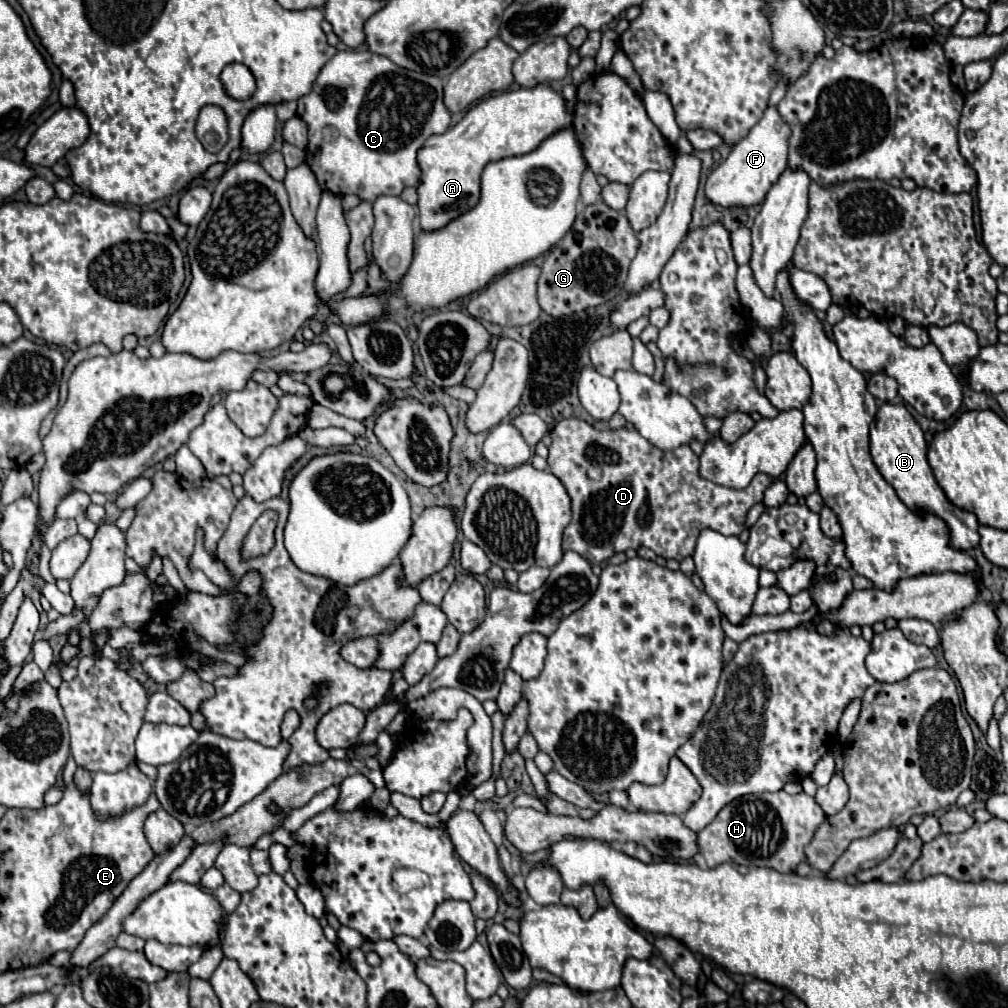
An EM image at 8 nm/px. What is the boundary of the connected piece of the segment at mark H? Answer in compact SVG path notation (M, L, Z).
M786 791L762 793L760 797L744 795L728 803L718 817L698 833L700 853L710 869L722 863L770 867L780 873L792 873L806 859L804 847L810 843L816 827L826 819L814 797L804 791L788 795Z

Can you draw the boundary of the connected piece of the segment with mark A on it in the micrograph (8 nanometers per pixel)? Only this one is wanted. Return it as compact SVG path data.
M540 83L534 89L514 89L514 91L504 91L498 95L492 95L478 105L474 105L460 123L450 127L442 135L432 135L426 139L422 149L418 151L418 163L422 169L422 179L418 187L418 215L420 215L420 227L424 231L434 231L456 219L458 215L466 213L472 209L478 199L480 199L480 179L482 169L490 161L500 161L506 157L516 157L516 155L526 155L534 151L544 139L550 135L558 133L560 129L570 129L572 127L572 111L566 107L564 97L554 91L550 85Z

